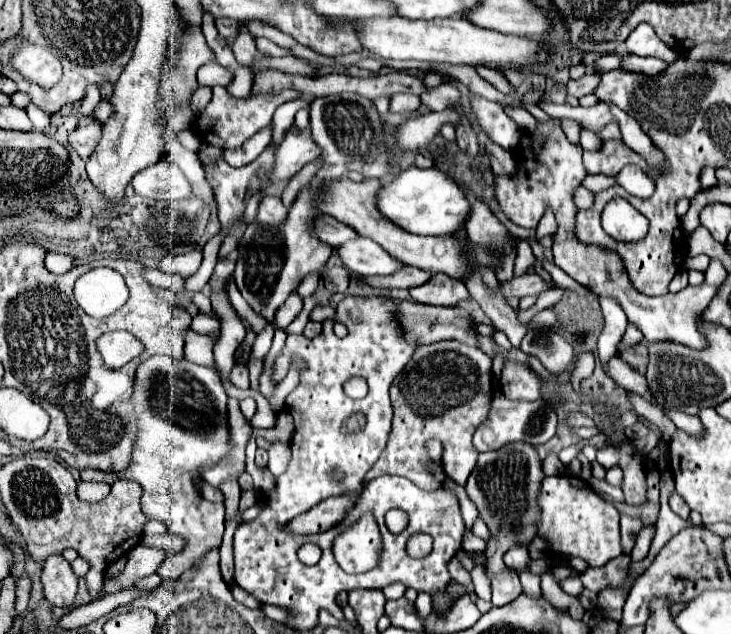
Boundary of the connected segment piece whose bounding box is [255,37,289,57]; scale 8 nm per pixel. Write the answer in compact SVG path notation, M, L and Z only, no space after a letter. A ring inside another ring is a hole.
M261 37L261 39L257 39L255 43L257 43L257 47L259 47L265 55L269 55L269 57L283 57L283 55L289 55L285 49L283 49L283 51L277 51L277 47L275 47L271 41L263 39L263 37Z

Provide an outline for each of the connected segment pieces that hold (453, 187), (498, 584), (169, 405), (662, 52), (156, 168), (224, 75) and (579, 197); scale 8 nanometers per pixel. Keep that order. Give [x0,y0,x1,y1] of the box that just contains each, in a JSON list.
[[377,167,471,235],[467,443,543,605],[81,355,231,579],[625,23,678,63],[131,161,191,201],[197,61,233,87],[575,187,595,209]]

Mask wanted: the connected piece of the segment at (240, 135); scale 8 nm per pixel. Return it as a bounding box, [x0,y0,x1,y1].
[195,87,299,149]

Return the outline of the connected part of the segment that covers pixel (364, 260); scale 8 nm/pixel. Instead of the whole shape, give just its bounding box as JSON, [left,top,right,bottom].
[337,237,405,277]

